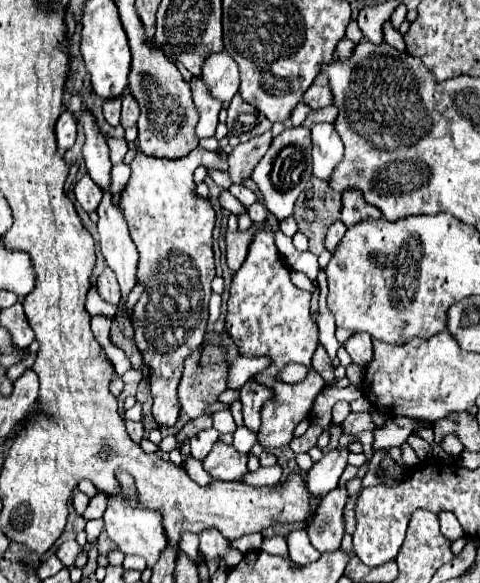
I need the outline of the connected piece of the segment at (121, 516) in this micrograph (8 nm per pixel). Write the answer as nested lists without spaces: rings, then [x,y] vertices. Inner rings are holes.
[[[118,470],[116,480],[120,486],[120,492],[114,492],[108,496],[108,506],[104,512],[104,528],[124,554],[144,556],[148,560],[148,566],[154,566],[158,560],[158,554],[168,544],[166,536],[164,536],[164,528],[162,528],[162,520],[160,520],[162,516],[160,516],[160,512],[146,510],[146,508],[142,508],[142,504],[138,504],[138,492],[134,488],[134,478],[128,472]]]

